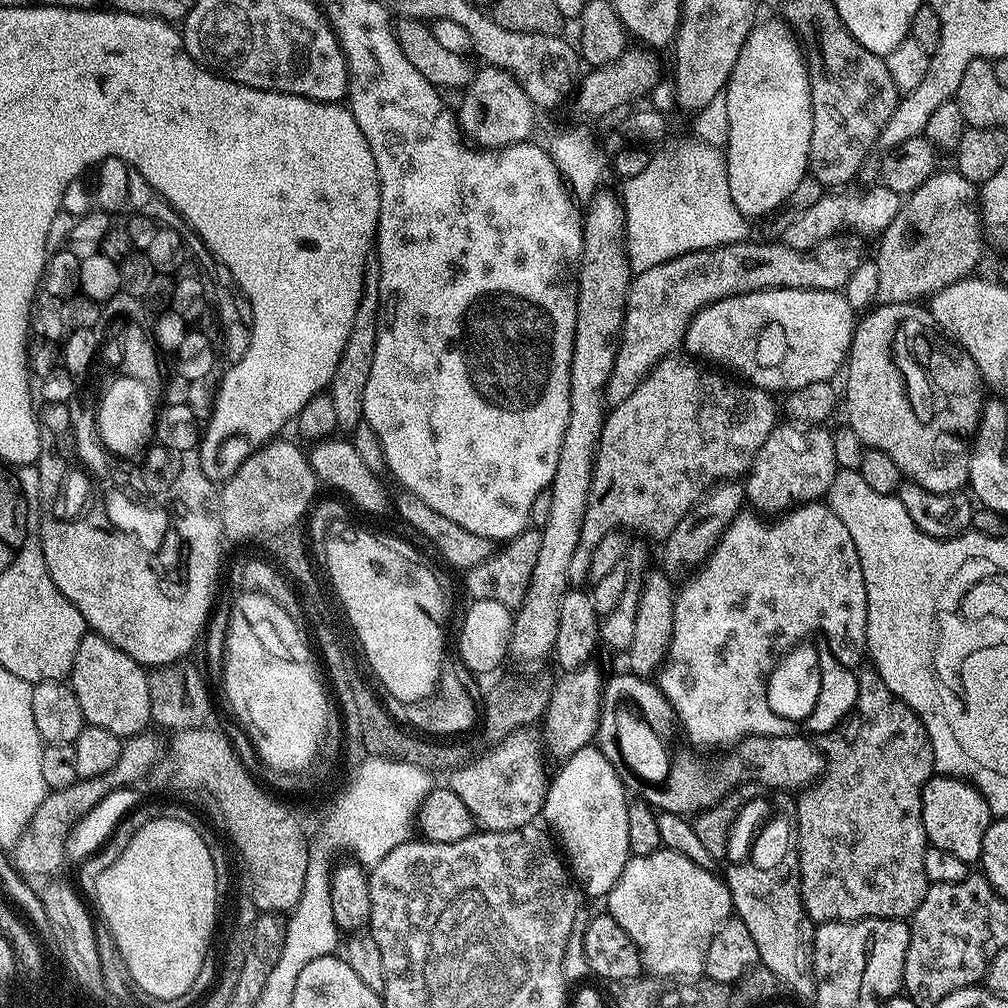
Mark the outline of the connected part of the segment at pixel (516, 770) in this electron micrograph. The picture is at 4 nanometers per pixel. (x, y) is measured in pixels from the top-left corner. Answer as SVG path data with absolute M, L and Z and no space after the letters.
M527 726L518 728L514 732L509 732L503 738L501 744L496 744L485 756L473 759L461 768L455 769L447 777L447 787L451 788L462 802L466 802L466 810L470 810L477 823L489 832L509 832L518 830L522 826L533 823L543 813L544 799L548 793L550 783L550 768L544 765L544 750L546 744L542 739L541 733L535 727Z

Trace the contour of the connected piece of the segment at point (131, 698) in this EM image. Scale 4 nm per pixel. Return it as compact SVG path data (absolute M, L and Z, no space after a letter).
M85 634L78 642L78 654L74 654L74 666L70 673L70 687L82 706L82 714L88 724L121 738L139 736L144 727L152 724L150 714L150 686L145 665L139 664L130 654L118 650L106 638Z

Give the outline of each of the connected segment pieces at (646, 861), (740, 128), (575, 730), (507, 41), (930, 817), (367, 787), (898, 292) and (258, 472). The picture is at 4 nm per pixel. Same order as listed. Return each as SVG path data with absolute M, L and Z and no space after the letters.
M666 847L645 856L632 856L626 862L618 882L608 891L606 912L618 922L618 926L622 926L622 930L626 930L628 939L639 948L648 972L653 969L662 972L699 971L712 935L733 915L732 892L718 877L716 872L702 870L702 866L694 866L690 858Z
M783 19L768 20L757 23L748 36L748 40L742 46L742 54L738 54L738 62L734 62L734 70L728 79L728 86L725 91L726 107L729 115L729 136L726 145L726 157L728 166L728 176L730 184L730 195L734 200L734 205L741 211L741 214L747 218L767 217L776 211L781 204L790 198L794 186L798 182L806 179L808 172L808 155L810 154L810 134L812 133L812 99L810 98L810 80L808 79L808 66L804 62L804 54L801 45L798 43L793 31L784 23Z
M577 670L575 672L564 672L561 675L561 680L554 684L552 689L552 697L548 703L548 711L544 713L542 717L543 724L545 726L542 730L545 736L547 745L554 751L558 752L562 758L572 756L578 750L589 747L597 739L600 732L600 722L602 719L602 713L600 708L604 704L604 688L605 681L603 679L595 680L592 676L583 676L583 671Z
M479 5L472 9L468 24L464 24L470 36L472 52L479 55L485 65L506 69L514 75L526 90L529 100L539 109L554 108L575 93L582 70L579 53L561 35L531 34L503 29L491 15Z
M934 774L921 788L922 822L928 835L928 843L954 854L969 866L975 865L982 854L982 838L994 817L986 806L982 794L966 780Z
M372 763L359 780L341 791L328 816L328 840L336 848L348 848L357 865L371 870L394 846L405 844L418 824L420 808L433 790L424 773L396 764Z
M955 170L932 173L922 186L907 193L900 212L878 237L880 245L876 248L874 259L878 266L878 292L875 299L880 304L910 304L930 298L946 286L971 277L984 252L982 236L982 217L978 203L977 185L971 184Z
M277 438L263 444L229 480L223 481L224 524L233 537L255 536L261 532L276 532L292 524L303 511L311 496L311 459L299 448L299 443L291 444L285 438Z

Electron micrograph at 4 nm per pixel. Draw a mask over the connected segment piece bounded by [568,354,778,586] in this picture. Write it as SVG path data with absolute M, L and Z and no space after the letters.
M673 354L661 360L651 372L645 376L644 380L636 387L634 394L626 398L626 402L615 405L604 417L604 429L600 435L600 445L596 447L596 461L592 467L592 481L590 482L590 498L586 502L586 518L582 518L582 535L578 537L578 547L574 550L574 558L570 561L569 585L580 586L588 580L590 570L590 558L594 554L594 546L602 542L602 538L608 532L615 532L621 527L623 520L660 520L661 537L668 537L682 522L682 518L713 486L721 482L732 482L743 477L752 466L753 458L758 454L762 442L770 438L770 434L776 429L778 423L778 404L771 395L763 388L757 388L754 384L739 382L735 384L732 380L727 380L724 376L719 376L716 372L711 372L708 368L703 368L700 364L695 364L695 359L684 354Z

